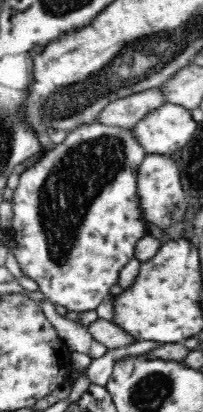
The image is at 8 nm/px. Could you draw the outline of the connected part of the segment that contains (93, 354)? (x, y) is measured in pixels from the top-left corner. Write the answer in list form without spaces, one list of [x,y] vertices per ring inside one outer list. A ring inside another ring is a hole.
[[[38,302],[38,306],[42,308],[42,312],[52,322],[53,328],[56,329],[66,344],[66,348],[71,352],[86,354],[92,360],[100,359],[107,353],[106,346],[93,338],[87,327],[78,326],[74,320],[64,318],[63,315],[56,312],[52,302]]]

